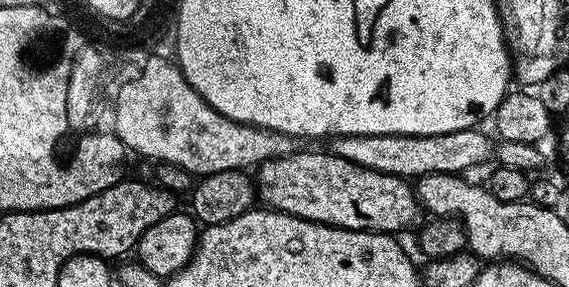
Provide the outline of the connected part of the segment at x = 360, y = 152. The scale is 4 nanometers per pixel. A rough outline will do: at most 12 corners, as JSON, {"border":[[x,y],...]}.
{"border":[[477,127],[334,135],[330,155],[416,181],[492,160]]}

